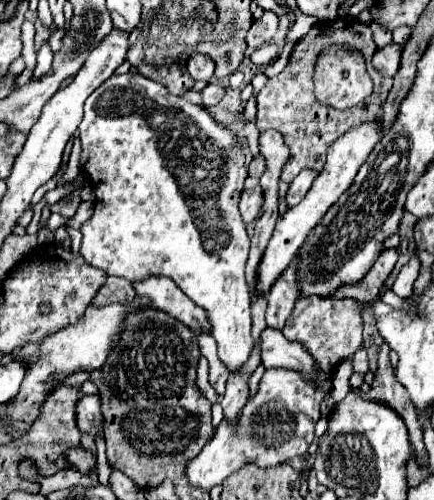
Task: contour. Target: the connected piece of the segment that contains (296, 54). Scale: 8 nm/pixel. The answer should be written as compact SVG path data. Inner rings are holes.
M342 16L332 22L328 20L328 22L314 24L312 30L296 42L296 46L290 54L288 66L278 76L270 78L268 84L260 90L260 94L256 98L258 100L258 116L256 116L258 130L274 128L274 130L282 132L282 138L286 142L286 146L290 148L290 162L286 162L286 166L282 170L282 180L288 184L304 168L312 168L312 170L320 172L326 162L328 146L338 136L342 136L346 130L350 130L352 126L366 122L366 120L374 120L380 114L380 106L382 106L382 102L386 102L386 94L390 92L390 86L392 86L392 78L378 74L374 70L374 66L370 64L368 72L370 72L370 78L374 78L374 92L370 94L370 98L366 98L366 102L360 102L358 106L352 106L350 110L334 110L332 106L320 104L314 96L314 76L312 74L314 74L314 64L316 64L320 50L326 48L328 44L358 46L358 50L366 58L366 64L372 62L372 56L376 52L376 44L374 44L370 26L360 22L358 18Z

